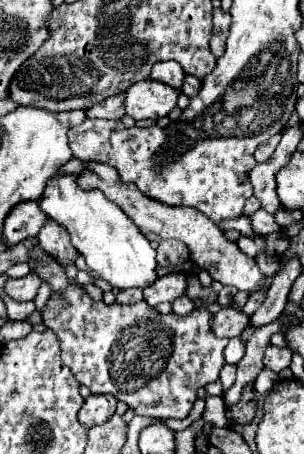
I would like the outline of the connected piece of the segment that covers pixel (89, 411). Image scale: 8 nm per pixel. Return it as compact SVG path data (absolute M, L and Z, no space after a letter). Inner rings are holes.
M89 395L79 411L79 421L85 427L101 425L115 413L115 405L117 399L113 399L113 395Z

